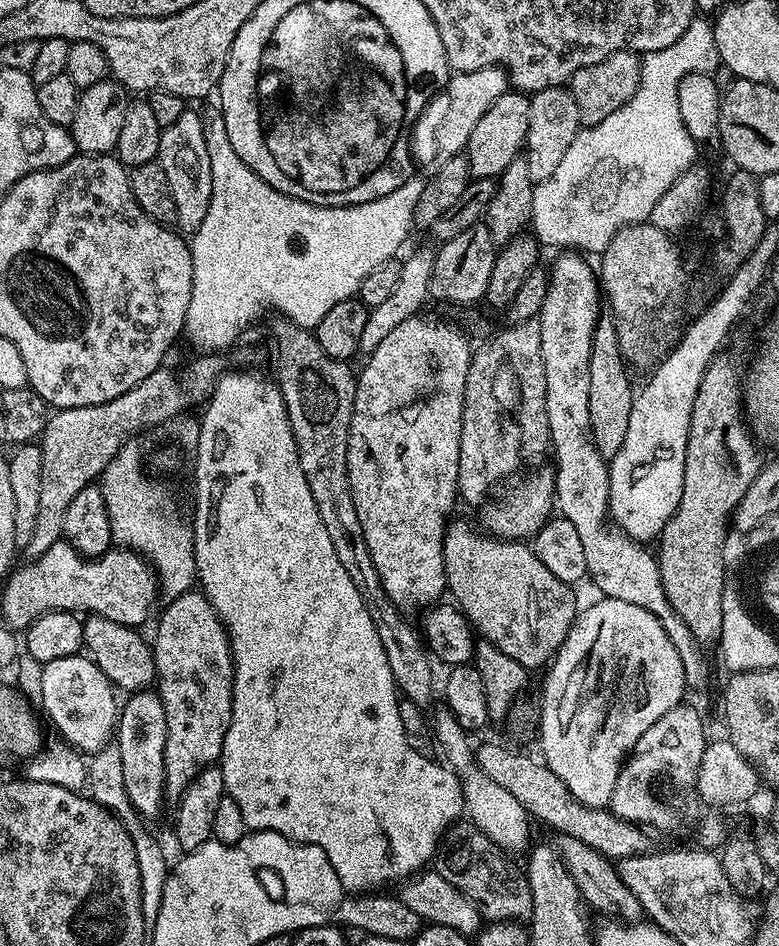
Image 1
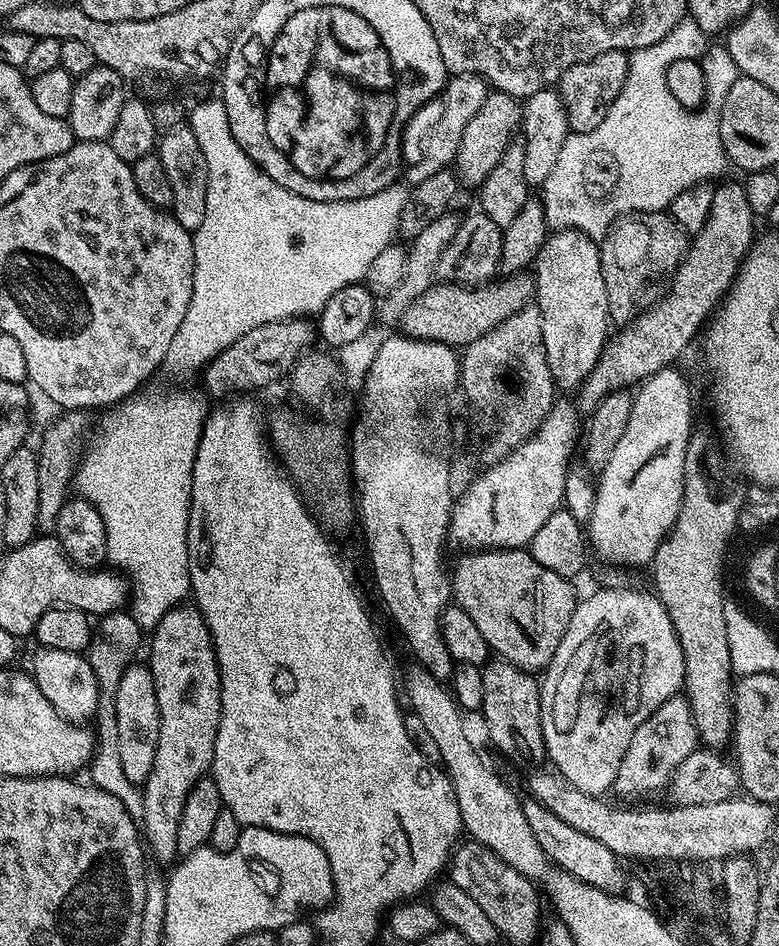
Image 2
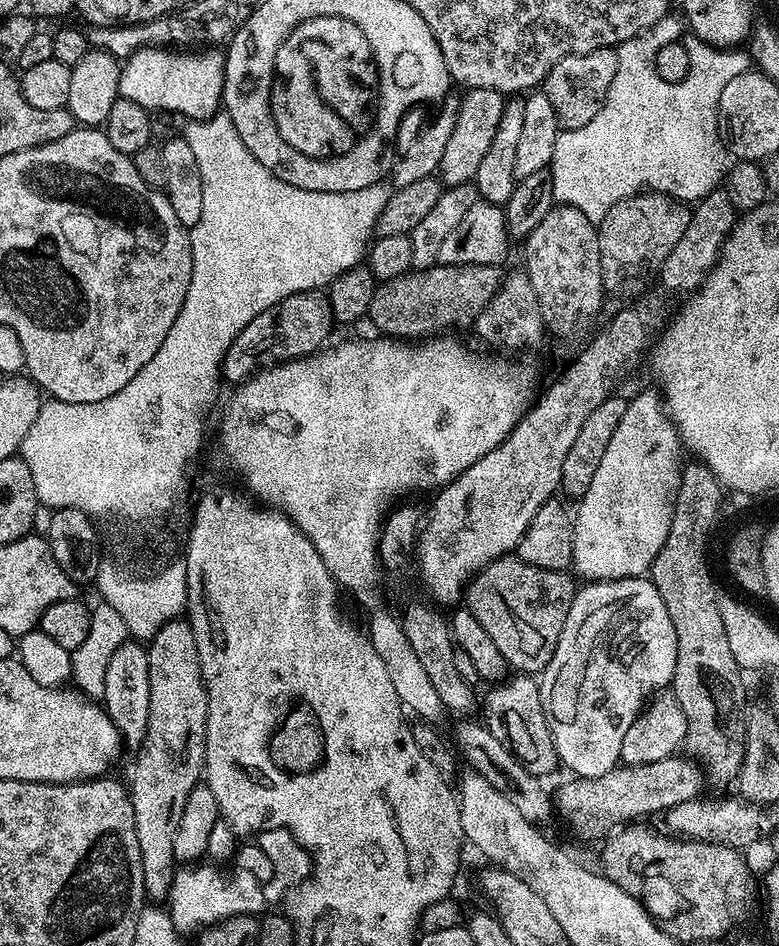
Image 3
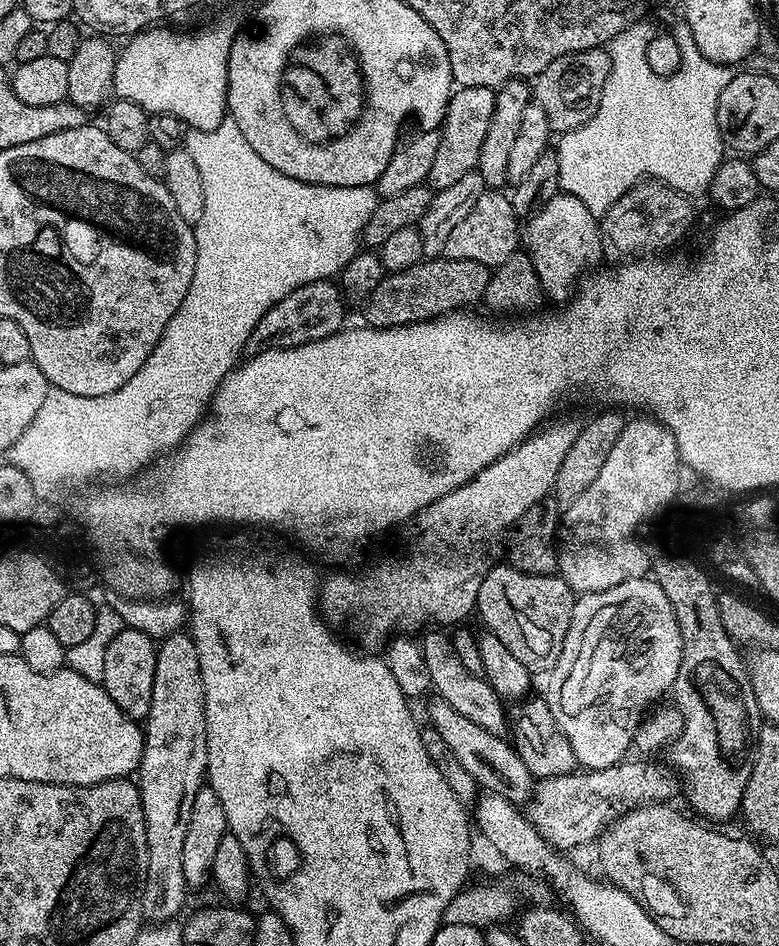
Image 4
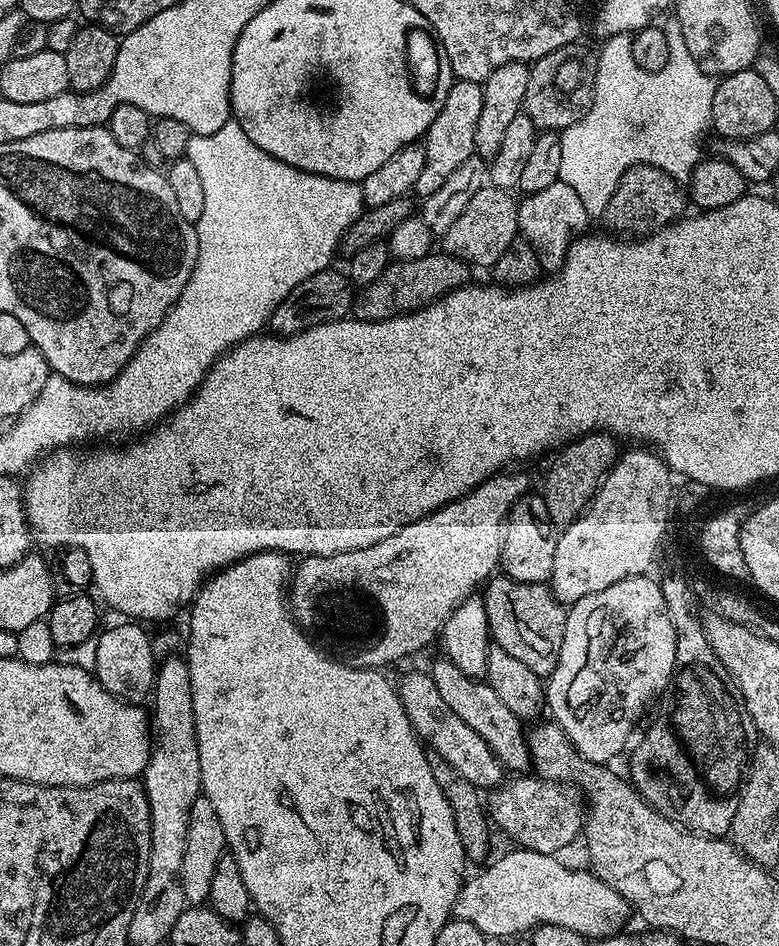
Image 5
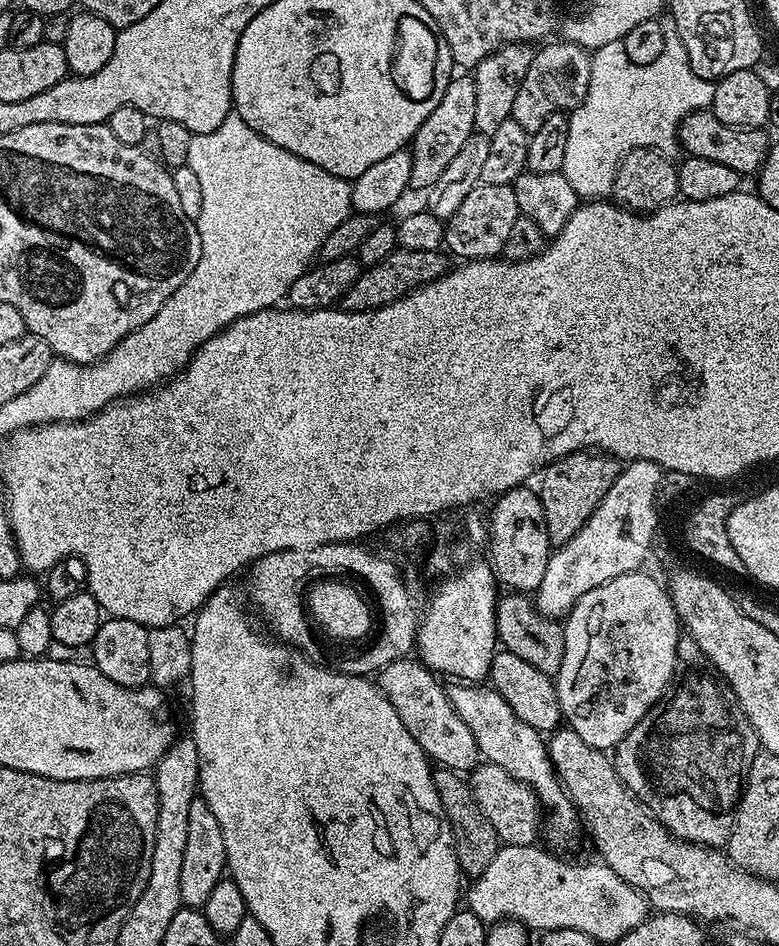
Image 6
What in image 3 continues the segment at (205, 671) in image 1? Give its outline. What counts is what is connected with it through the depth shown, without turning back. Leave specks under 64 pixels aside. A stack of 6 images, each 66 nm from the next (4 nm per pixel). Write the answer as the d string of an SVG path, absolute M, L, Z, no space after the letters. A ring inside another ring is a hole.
M177 618L172 620L147 645L148 665L150 666L150 718L148 719L148 733L142 745L140 758L136 762L136 769L132 772L132 784L130 783L130 795L132 805L136 811L136 829L138 830L138 844L142 850L142 874L144 875L144 891L153 901L164 902L169 899L172 883L178 871L178 861L175 854L174 840L178 834L180 823L182 822L182 812L186 810L186 800L190 798L190 790L194 790L196 785L201 783L204 776L204 755L206 754L206 726L208 725L208 685L204 683L203 668L200 665L200 654L198 642L192 633L191 623L187 619Z

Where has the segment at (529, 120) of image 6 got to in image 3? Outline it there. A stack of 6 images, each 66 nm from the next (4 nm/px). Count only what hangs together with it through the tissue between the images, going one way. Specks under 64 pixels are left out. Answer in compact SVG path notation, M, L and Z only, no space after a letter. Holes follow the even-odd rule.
M599 48L590 54L570 54L552 67L550 74L546 74L542 91L550 100L550 106L554 106L556 121L561 129L586 126L586 122L590 122L590 118L602 110L617 70L616 48Z

